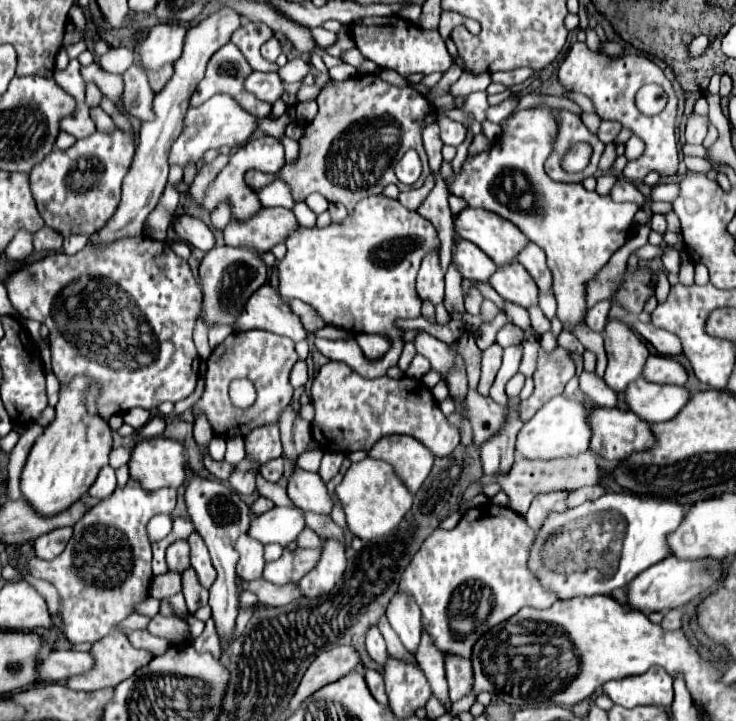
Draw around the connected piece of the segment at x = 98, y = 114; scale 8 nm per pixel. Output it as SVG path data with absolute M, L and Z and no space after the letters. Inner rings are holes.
M94 108L94 110L90 110L90 116L92 116L92 120L96 122L96 128L98 128L98 130L102 130L102 132L116 130L114 120L112 120L102 108Z

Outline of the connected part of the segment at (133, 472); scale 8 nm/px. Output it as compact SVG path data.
M150 438L142 440L132 448L128 462L130 478L138 480L146 490L158 490L164 486L180 488L184 472L184 446L170 438Z

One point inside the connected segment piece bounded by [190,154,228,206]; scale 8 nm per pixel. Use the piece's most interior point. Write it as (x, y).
(208, 172)

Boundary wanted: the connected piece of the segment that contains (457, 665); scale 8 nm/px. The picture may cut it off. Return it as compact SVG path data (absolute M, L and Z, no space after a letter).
M446 654L446 678L450 684L450 700L456 702L470 692L472 684L472 664L466 658L458 658L458 654Z

